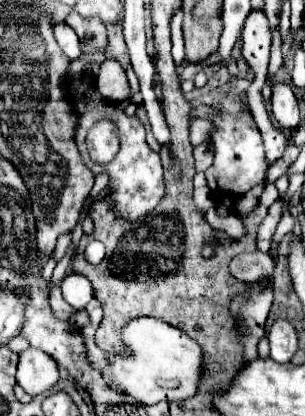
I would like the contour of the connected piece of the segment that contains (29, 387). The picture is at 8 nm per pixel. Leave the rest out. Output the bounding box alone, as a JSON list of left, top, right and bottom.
[17,349,59,395]

